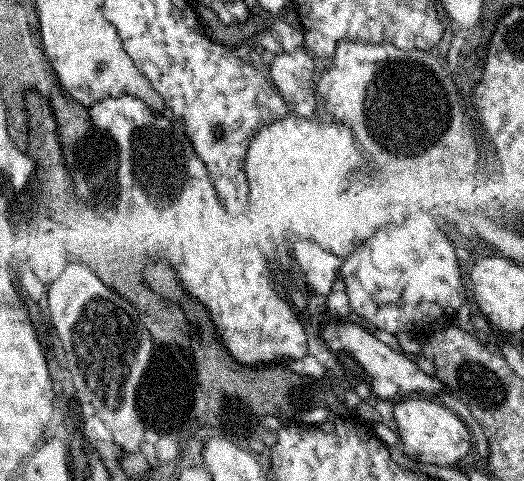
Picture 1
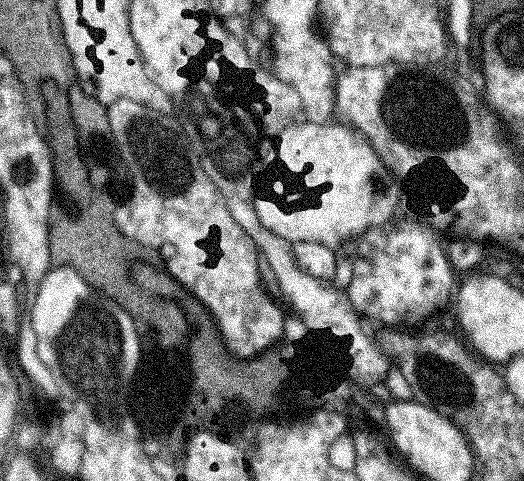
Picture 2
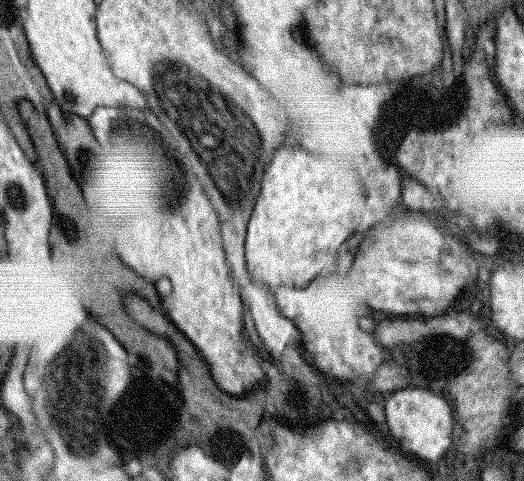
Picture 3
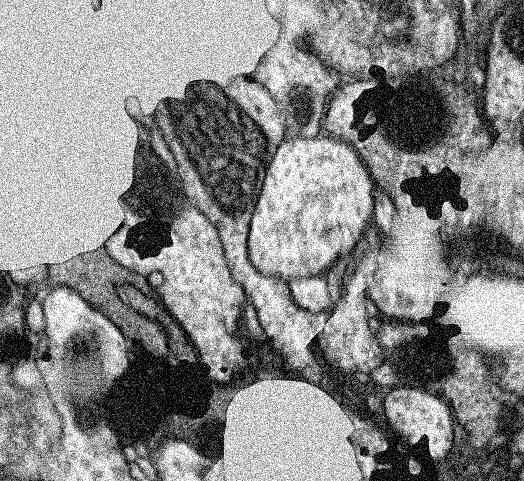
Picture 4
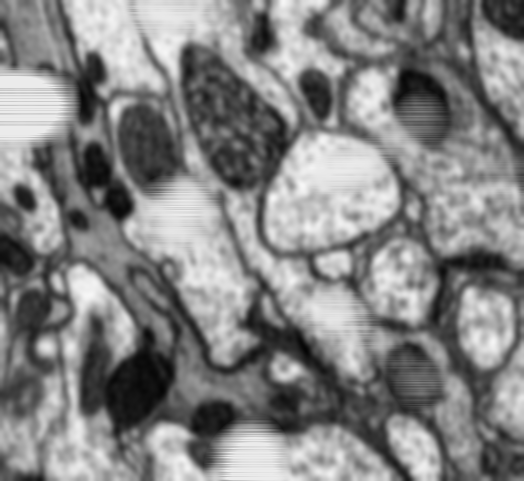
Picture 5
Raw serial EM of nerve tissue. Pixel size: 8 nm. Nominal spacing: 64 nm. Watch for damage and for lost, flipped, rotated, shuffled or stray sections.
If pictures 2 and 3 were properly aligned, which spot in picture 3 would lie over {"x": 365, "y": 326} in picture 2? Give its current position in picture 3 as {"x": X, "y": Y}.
{"x": 363, "y": 321}

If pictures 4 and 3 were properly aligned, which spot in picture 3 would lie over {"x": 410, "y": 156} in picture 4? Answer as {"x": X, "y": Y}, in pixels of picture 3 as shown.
{"x": 433, "y": 135}

